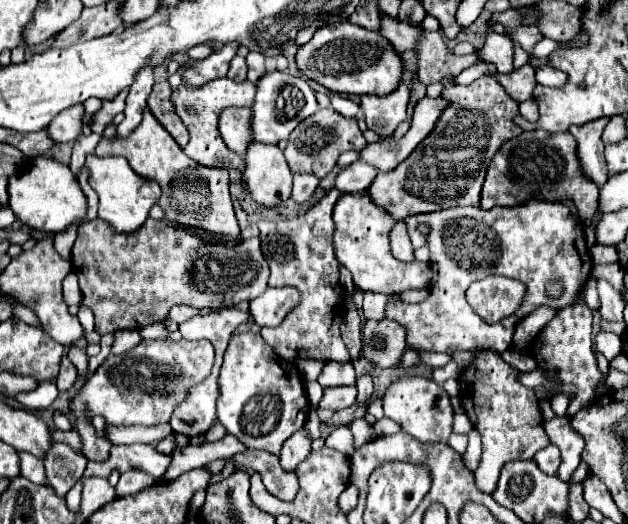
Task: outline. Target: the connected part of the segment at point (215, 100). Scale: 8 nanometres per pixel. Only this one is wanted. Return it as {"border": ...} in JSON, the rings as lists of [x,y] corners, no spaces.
{"border":[[[228,77],[224,79],[214,79],[214,81],[208,81],[206,85],[200,85],[200,87],[188,87],[186,83],[182,83],[174,93],[172,93],[172,105],[174,105],[174,111],[178,113],[178,117],[184,121],[184,125],[188,127],[190,131],[190,143],[184,147],[184,153],[194,159],[196,163],[200,165],[206,165],[206,167],[224,167],[224,169],[244,169],[244,159],[236,153],[232,153],[226,145],[224,145],[224,139],[220,137],[220,131],[218,131],[218,119],[220,119],[220,113],[222,109],[230,107],[230,105],[240,105],[240,107],[250,107],[252,101],[254,101],[254,95],[256,95],[256,85],[252,85],[250,81],[244,81],[244,83],[236,83]]]}

